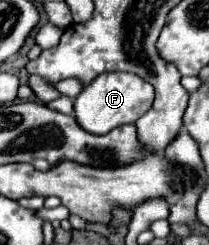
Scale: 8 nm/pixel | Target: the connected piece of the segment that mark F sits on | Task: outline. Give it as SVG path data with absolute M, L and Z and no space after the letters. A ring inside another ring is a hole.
M107 72L99 74L91 84L87 84L75 98L75 118L77 124L91 134L107 134L117 126L133 124L141 118L153 104L153 86L129 72Z

